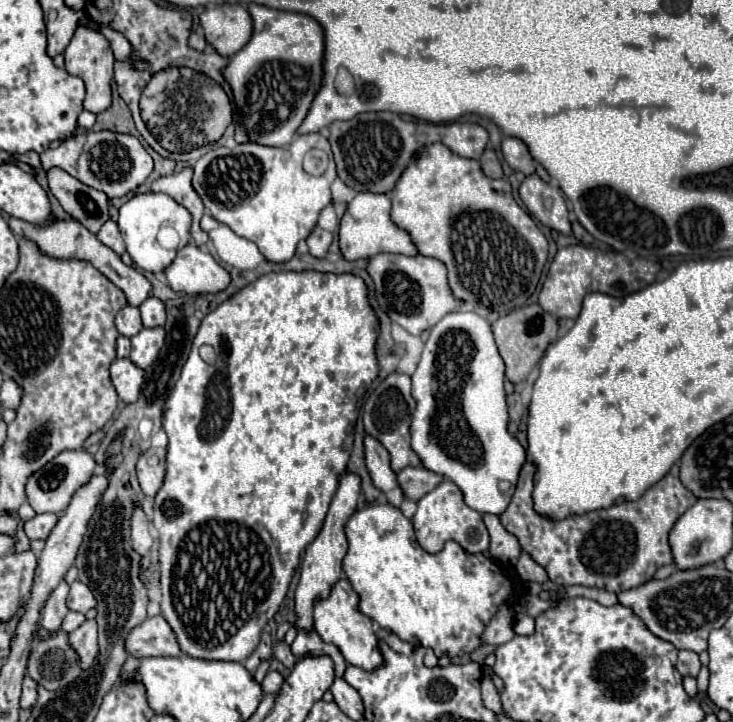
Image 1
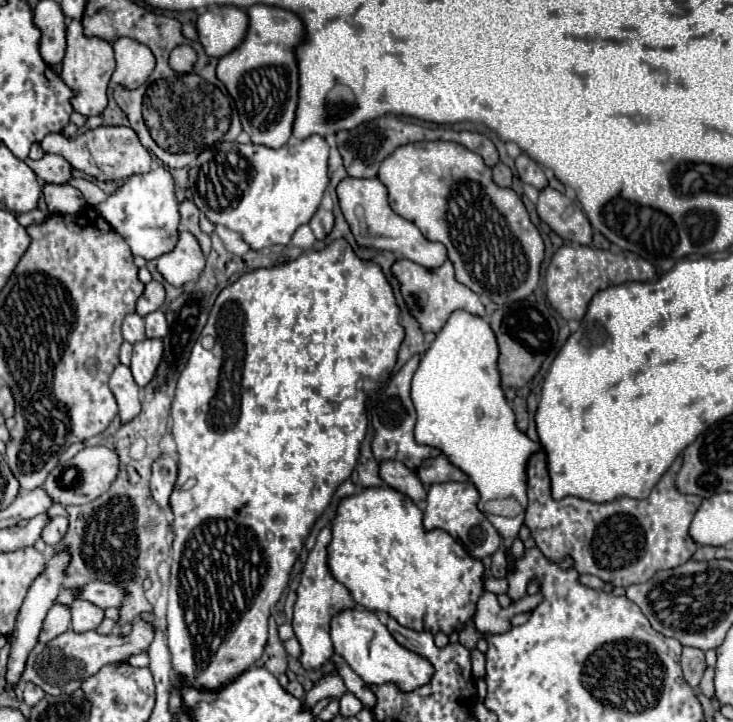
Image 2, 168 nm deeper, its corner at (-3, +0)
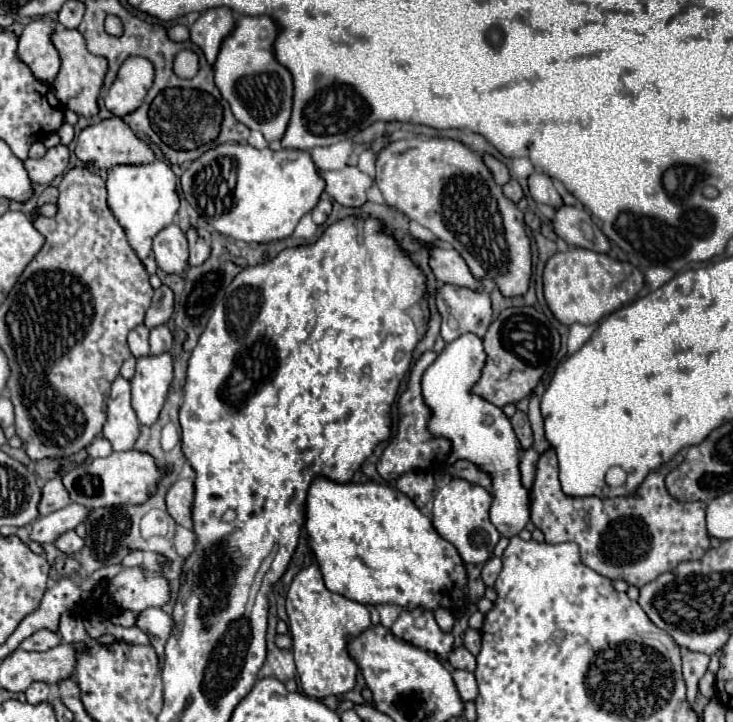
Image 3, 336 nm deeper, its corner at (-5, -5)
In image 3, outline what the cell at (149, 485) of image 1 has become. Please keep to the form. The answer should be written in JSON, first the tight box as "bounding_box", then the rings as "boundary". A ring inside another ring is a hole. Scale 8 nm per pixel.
{"bounding_box":[167,479,195,529],"boundary":[[[179,479],[167,493],[167,511],[177,521],[177,525],[193,529],[191,523],[191,503],[193,503],[195,487],[193,479]]]}

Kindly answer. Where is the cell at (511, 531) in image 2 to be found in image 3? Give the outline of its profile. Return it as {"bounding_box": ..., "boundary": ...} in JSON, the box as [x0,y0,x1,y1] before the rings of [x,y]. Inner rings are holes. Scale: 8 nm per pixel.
{"bounding_box":[423,333,529,537],"boundary":[[[465,333],[459,339],[451,341],[443,353],[435,359],[435,363],[423,375],[423,397],[427,407],[431,409],[429,429],[435,437],[445,437],[453,443],[448,457],[449,463],[459,459],[467,459],[479,465],[493,477],[493,507],[491,507],[491,523],[505,537],[517,535],[529,521],[529,491],[521,485],[519,479],[519,441],[515,431],[505,417],[505,413],[491,405],[489,401],[471,393],[471,387],[479,381],[481,369],[485,365],[483,341]]]}

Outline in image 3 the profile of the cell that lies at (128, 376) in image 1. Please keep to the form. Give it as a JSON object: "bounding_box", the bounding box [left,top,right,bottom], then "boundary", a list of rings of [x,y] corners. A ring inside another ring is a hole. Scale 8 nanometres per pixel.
{"bounding_box":[103,377,139,451],"boundary":[[[117,377],[111,385],[103,437],[107,437],[113,443],[115,451],[133,449],[139,437],[139,421],[135,417],[135,411],[131,409],[131,385],[123,377]]]}

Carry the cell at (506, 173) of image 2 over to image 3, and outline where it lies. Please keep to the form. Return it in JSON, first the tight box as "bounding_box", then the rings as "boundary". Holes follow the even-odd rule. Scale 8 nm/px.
{"bounding_box":[503,179,523,203],"boundary":[[[511,179],[507,185],[503,185],[503,193],[505,193],[513,203],[519,203],[519,201],[523,199],[523,189],[521,189],[521,185],[519,185],[515,179]]]}

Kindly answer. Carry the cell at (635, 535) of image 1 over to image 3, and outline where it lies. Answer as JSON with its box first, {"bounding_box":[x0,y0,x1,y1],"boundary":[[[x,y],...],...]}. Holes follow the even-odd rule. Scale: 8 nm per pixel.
{"bounding_box":[529,449,709,587],"boundary":[[[547,449],[539,457],[537,477],[529,493],[531,521],[545,533],[547,543],[577,543],[581,547],[581,561],[597,573],[643,587],[683,561],[701,559],[709,549],[705,503],[679,503],[665,489],[665,475],[681,461],[683,455],[677,453],[669,463],[651,471],[639,485],[637,495],[613,499],[569,497],[559,485],[557,455],[553,449]]]}

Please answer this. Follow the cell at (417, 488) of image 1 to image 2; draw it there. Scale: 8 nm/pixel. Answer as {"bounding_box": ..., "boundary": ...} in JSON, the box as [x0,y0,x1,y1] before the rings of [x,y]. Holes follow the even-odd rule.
{"bounding_box":[417,456,467,486],"boundary":[[[437,456],[433,460],[425,460],[417,468],[417,476],[419,476],[419,480],[425,486],[441,484],[441,482],[453,482],[453,480],[457,480],[457,482],[467,480],[467,476],[459,468],[455,468],[453,464],[449,464],[445,456]],[[453,472],[455,472],[455,478],[453,478]]]}

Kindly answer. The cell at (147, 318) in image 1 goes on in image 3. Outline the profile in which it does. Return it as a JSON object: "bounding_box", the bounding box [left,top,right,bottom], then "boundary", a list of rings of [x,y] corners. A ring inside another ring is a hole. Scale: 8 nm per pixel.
{"bounding_box":[149,325,173,355],"boundary":[[[159,325],[159,327],[151,329],[149,345],[151,345],[153,355],[161,355],[165,351],[171,351],[171,343],[173,343],[173,335],[167,329],[167,325]]]}

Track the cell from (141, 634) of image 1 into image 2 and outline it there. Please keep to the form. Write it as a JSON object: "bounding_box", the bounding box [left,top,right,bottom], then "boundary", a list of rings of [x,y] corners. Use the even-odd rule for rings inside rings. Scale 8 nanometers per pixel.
{"bounding_box":[23,618,153,696],"boundary":[[[137,618],[133,622],[131,632],[125,634],[125,636],[119,634],[119,630],[115,630],[113,634],[107,634],[107,636],[101,636],[97,632],[77,634],[73,630],[67,630],[65,634],[53,638],[47,644],[39,642],[31,650],[31,654],[27,658],[25,672],[23,672],[23,680],[41,686],[45,694],[53,694],[53,696],[71,694],[77,688],[81,688],[83,680],[97,674],[97,670],[101,666],[115,664],[115,662],[127,662],[129,656],[147,652],[149,642],[153,642],[153,624],[151,622],[141,622],[141,618]]]}

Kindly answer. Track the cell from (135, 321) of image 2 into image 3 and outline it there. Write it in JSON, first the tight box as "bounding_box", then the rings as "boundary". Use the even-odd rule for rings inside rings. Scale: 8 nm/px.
{"bounding_box":[129,325,149,359],"boundary":[[[139,325],[129,333],[129,349],[137,359],[149,355],[149,329],[145,325]]]}

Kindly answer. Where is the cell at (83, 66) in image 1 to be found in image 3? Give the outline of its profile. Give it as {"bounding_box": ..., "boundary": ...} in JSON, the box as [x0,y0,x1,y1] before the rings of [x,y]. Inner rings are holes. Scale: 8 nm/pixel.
{"bounding_box":[51,29,107,115],"boundary":[[[57,29],[51,35],[51,43],[55,45],[59,57],[61,57],[61,69],[53,81],[53,91],[55,97],[63,103],[63,107],[75,111],[77,115],[97,115],[97,99],[101,93],[103,77],[107,73],[107,61],[103,57],[91,55],[85,47],[85,39],[79,31],[69,31],[69,29]]]}

